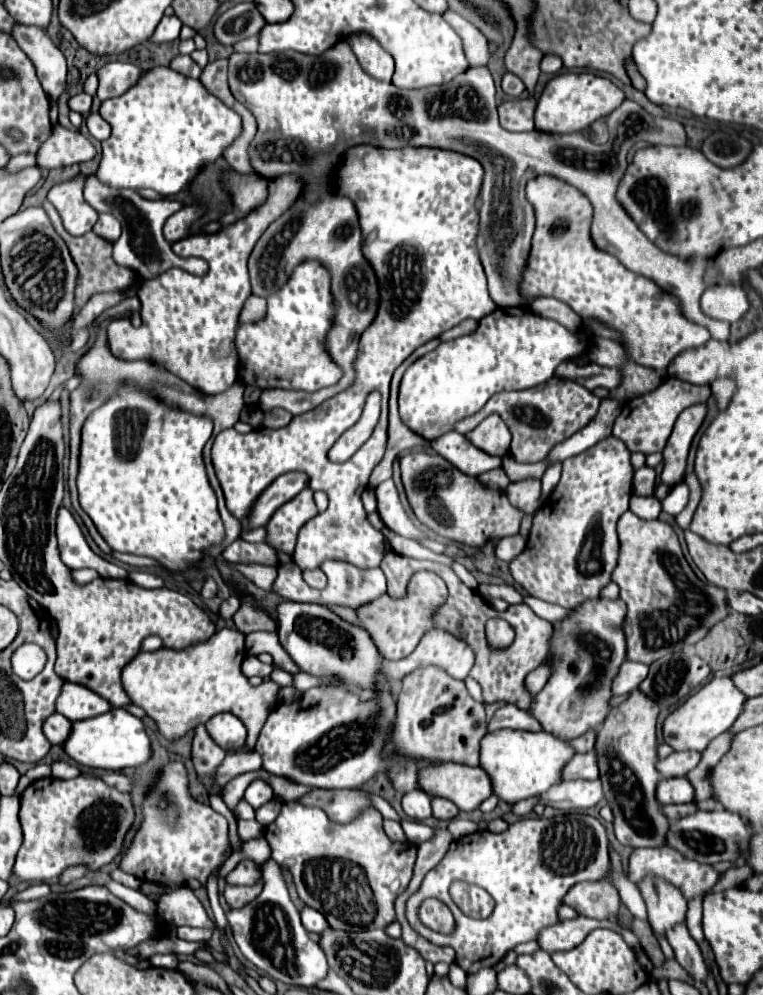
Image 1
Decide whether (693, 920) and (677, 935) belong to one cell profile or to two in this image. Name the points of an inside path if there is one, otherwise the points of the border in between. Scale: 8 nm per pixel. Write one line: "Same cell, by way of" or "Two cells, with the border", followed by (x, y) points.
Two cells, with the border (685, 921), (688, 930), (692, 935), (692, 938), (694, 938), (694, 940), (696, 940), (696, 942), (698, 943)

